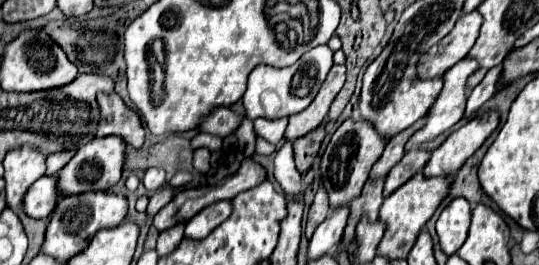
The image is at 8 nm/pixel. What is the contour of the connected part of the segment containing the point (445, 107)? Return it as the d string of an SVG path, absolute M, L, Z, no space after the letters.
M462 59L458 61L452 69L448 69L444 73L444 87L436 99L436 103L430 107L426 119L428 125L422 127L412 141L408 141L408 151L424 141L430 141L434 137L438 137L442 131L454 127L462 117L464 117L464 109L466 109L466 99L468 99L468 91L466 91L466 81L468 77L478 71L480 65L476 59Z

